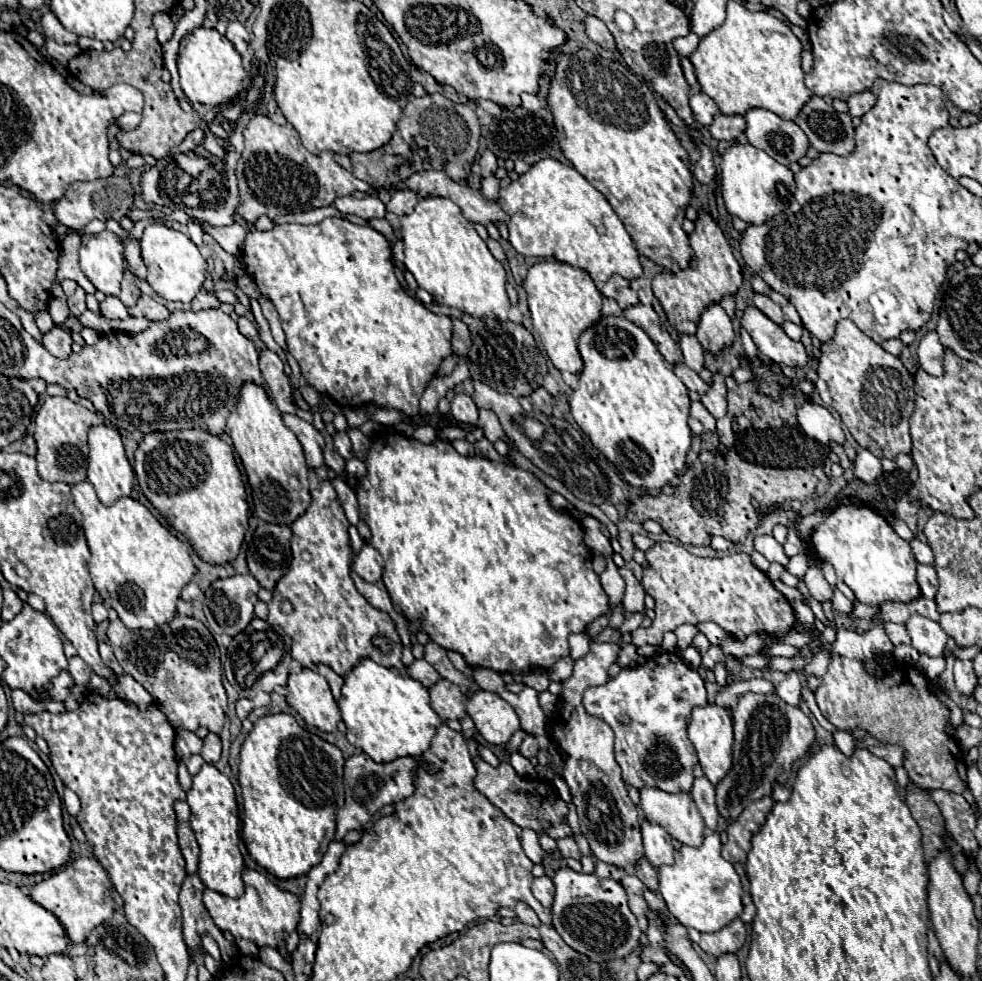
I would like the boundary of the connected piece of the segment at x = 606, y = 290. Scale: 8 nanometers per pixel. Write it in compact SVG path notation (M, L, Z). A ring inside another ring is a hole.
M611 276L607 282L605 282L605 286L603 286L603 296L607 296L607 298L615 298L617 300L617 294L619 294L619 290L621 288L625 288L625 286L629 286L629 282L623 278L623 276Z

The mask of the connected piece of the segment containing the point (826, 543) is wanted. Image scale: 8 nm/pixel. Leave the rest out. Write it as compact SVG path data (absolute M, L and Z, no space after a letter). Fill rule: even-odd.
M839 504L811 534L809 542L807 542L809 554L815 560L827 562L835 568L837 576L855 592L857 600L861 604L871 604L871 606L881 606L883 602L911 602L915 598L921 596L921 590L915 582L915 558L911 554L909 542L901 540L893 528L885 522L885 518L881 518L879 514L875 514L871 508L867 506L855 506L855 504Z

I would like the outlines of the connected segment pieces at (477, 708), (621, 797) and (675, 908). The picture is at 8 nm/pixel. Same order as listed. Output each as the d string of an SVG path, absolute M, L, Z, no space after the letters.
M473 692L467 700L467 714L487 744L505 744L519 730L519 718L515 710L493 692Z
M591 642L591 650L575 662L571 678L563 682L563 714L555 722L553 738L565 752L563 776L571 790L573 804L577 806L581 834L587 838L591 852L597 860L617 866L621 870L631 870L643 856L641 828L637 818L637 806L631 802L621 770L613 758L613 730L599 718L591 718L583 708L583 692L589 686L605 684L609 666L617 660L619 644L597 644Z
M707 832L699 848L681 846L681 850L675 852L675 864L659 868L659 894L667 910L683 926L699 932L717 932L733 922L743 912L741 892L743 888L733 864L721 856L719 832Z

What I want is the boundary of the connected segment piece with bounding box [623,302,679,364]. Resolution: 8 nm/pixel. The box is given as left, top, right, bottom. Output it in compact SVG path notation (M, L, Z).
M641 302L635 304L635 306L629 306L623 310L623 316L627 320L631 320L633 324L637 324L639 328L643 328L649 338L655 342L657 350L663 354L663 358L669 362L669 364L675 364L679 358L677 358L677 344L673 342L673 338L669 336L669 332L665 330L665 326L661 324L659 316L655 314L655 310L651 306L643 306Z

